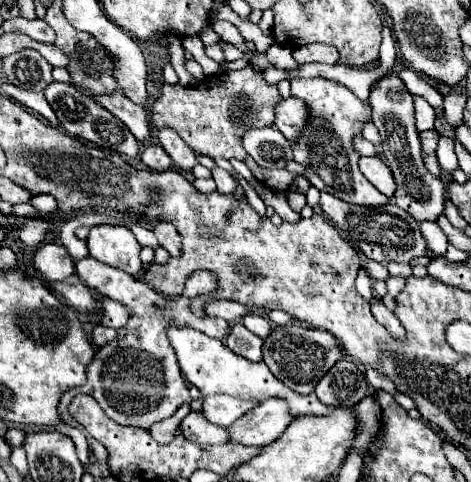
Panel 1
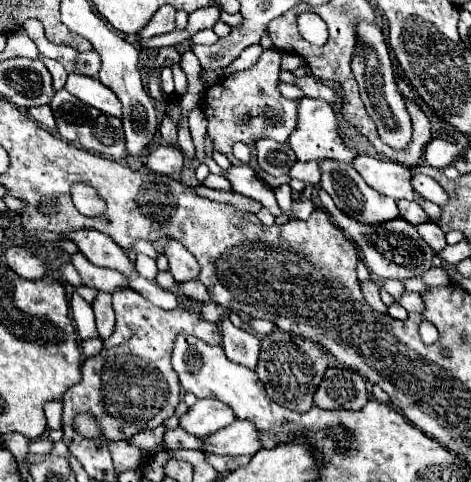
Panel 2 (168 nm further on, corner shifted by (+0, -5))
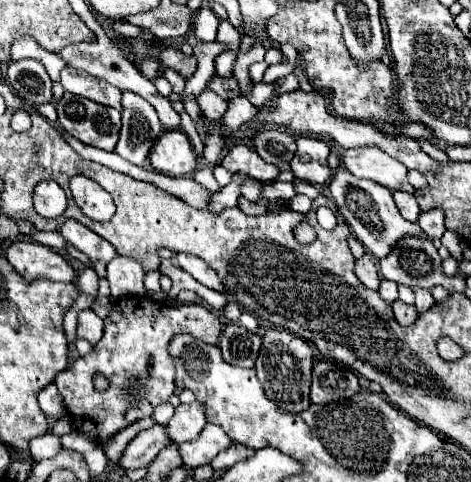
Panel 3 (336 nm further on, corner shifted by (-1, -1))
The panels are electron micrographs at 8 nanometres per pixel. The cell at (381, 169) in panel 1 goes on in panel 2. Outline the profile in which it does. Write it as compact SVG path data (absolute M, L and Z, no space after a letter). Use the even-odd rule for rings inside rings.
M356 156L352 162L352 168L364 178L364 182L378 190L380 194L392 196L394 200L406 198L406 200L416 200L422 204L424 212L430 218L438 218L440 216L440 206L418 196L412 186L410 186L410 170L406 166L400 166L396 162L384 162L372 156Z

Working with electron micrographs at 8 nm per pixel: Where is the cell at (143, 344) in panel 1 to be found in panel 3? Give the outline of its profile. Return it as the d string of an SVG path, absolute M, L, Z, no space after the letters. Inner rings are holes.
M147 296L121 298L121 300L115 302L109 318L105 320L105 334L93 346L93 350L87 356L77 358L71 364L71 368L57 374L55 384L57 384L57 388L59 388L59 392L65 400L65 406L67 406L73 422L75 422L76 428L83 432L91 442L95 442L97 446L103 448L125 426L133 424L139 418L151 416L155 406L159 406L163 402L169 402L169 398L175 394L175 366L173 366L173 360L167 352L167 346L169 346L169 340L179 332L193 334L195 338L201 338L207 344L217 344L219 334L221 334L221 322L215 314L211 314L205 306L199 306L199 304L193 304L193 306L165 306L165 304L155 302ZM95 374L107 376L107 382L109 382L107 390L101 392L101 390L95 388L95 384L93 384ZM137 394L143 400L135 400Z

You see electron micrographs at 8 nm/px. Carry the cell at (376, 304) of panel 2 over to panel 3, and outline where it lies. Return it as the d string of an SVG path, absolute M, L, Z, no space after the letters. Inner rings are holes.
M365 254L361 260L355 262L355 274L371 290L377 290L379 284L381 284L377 264L375 264L375 258L371 254Z

